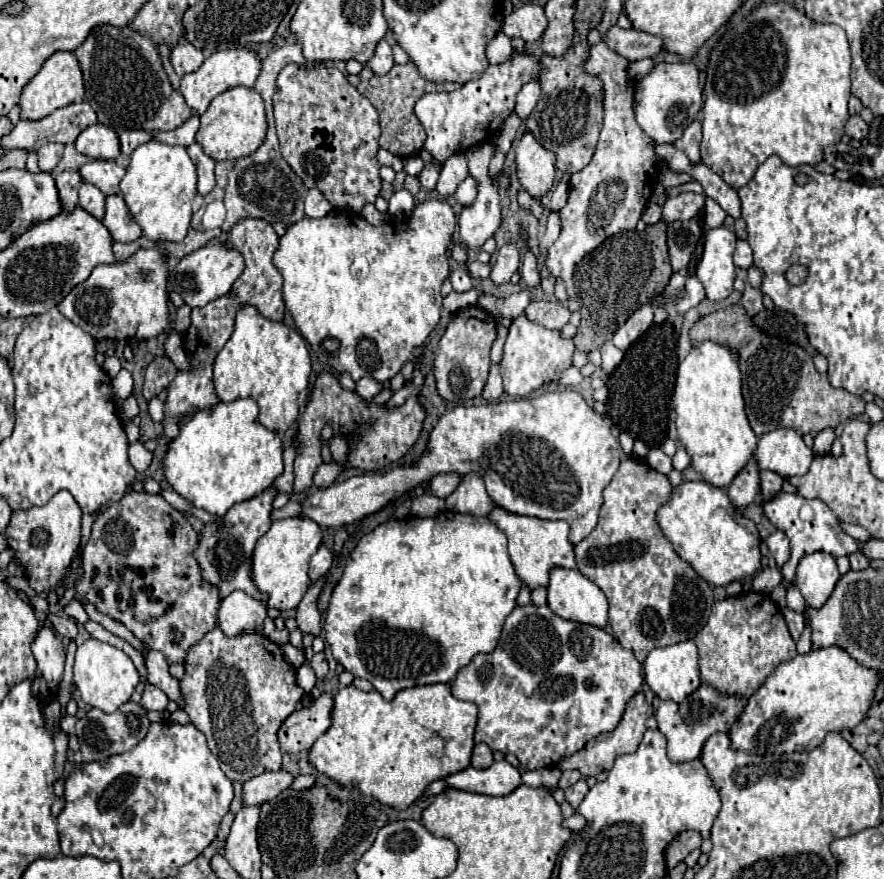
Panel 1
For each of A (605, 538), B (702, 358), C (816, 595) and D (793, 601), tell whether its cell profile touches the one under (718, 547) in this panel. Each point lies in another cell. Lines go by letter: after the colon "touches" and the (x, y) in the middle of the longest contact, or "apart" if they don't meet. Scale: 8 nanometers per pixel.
A: touches (673, 547)
B: touches (713, 485)
C: apart
D: apart

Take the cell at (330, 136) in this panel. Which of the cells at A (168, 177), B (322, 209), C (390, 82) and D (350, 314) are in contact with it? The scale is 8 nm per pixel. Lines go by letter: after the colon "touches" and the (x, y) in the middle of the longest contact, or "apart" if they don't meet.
A: apart
B: touches (323, 195)
C: touches (371, 104)
D: touches (346, 210)

